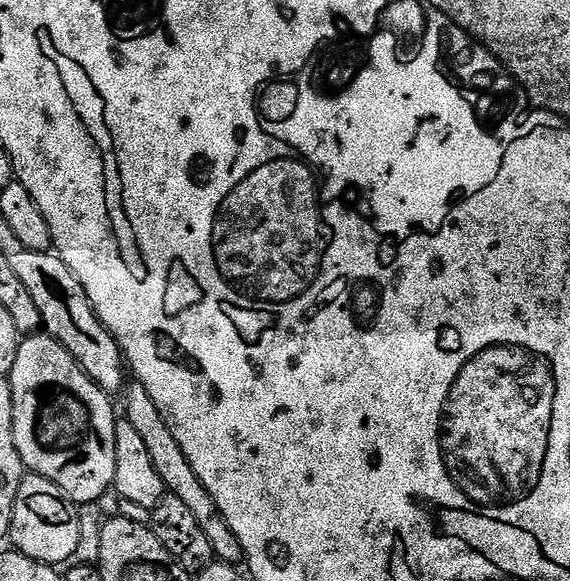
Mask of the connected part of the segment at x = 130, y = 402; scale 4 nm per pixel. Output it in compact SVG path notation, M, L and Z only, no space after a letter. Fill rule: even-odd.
M137 380L131 381L125 387L124 399L126 398L126 414L124 420L136 428L136 432L144 439L144 444L148 448L148 453L152 455L152 465L156 472L160 472L160 480L164 480L169 493L180 496L184 500L184 505L192 511L192 516L200 523L200 529L204 531L204 536L208 536L209 542L214 549L214 557L220 562L232 562L235 564L243 561L242 545L240 540L228 528L220 508L216 508L216 500L208 496L208 488L200 484L200 476L192 472L192 464L188 464L188 456L184 456L184 451L180 449L180 444L176 444L176 436L172 436L172 428L168 428L168 420L160 416L160 408L156 408L156 400L148 396L148 388L140 384Z

